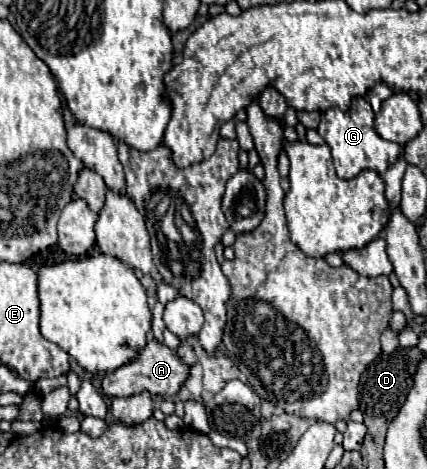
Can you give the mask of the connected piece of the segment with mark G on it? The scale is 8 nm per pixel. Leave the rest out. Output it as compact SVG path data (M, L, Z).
M362 97L354 99L348 111L340 111L338 107L324 111L318 125L318 133L330 145L336 173L342 179L352 179L364 169L374 169L382 175L388 165L392 165L402 153L400 145L384 141L382 137L378 137L378 133L374 133L374 111L370 109L370 103L366 103Z

